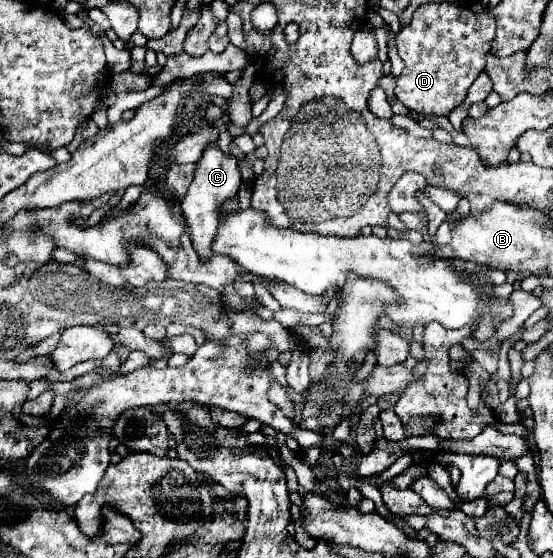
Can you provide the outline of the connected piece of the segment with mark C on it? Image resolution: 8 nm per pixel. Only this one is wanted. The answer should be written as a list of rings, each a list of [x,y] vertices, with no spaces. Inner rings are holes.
[[[207,148],[201,156],[201,160],[197,162],[195,168],[195,178],[185,194],[185,198],[181,200],[181,208],[185,214],[185,220],[189,224],[189,232],[191,232],[191,240],[193,240],[193,248],[199,254],[199,258],[205,262],[213,256],[211,252],[211,244],[217,236],[217,228],[219,228],[219,218],[221,218],[221,206],[227,198],[235,198],[237,190],[241,184],[241,174],[239,174],[239,166],[237,166],[237,158],[233,156],[225,156],[219,148]]]

